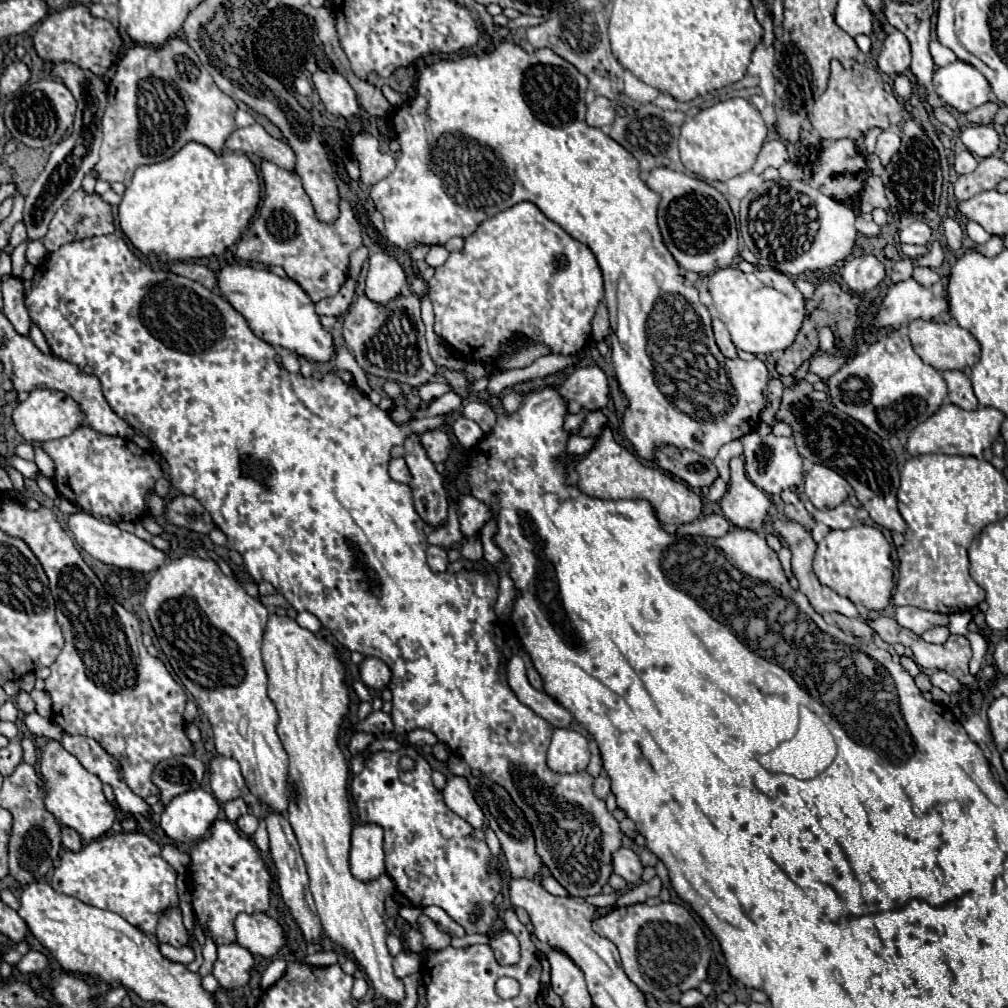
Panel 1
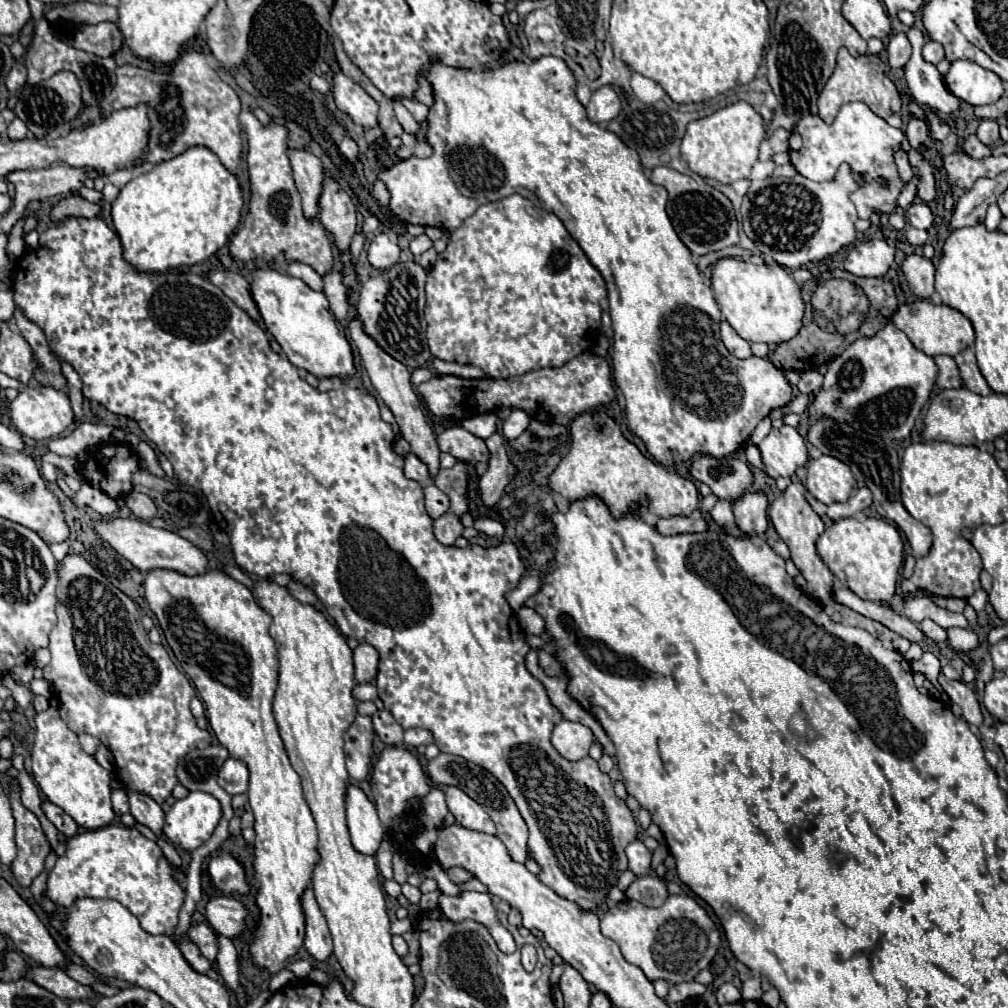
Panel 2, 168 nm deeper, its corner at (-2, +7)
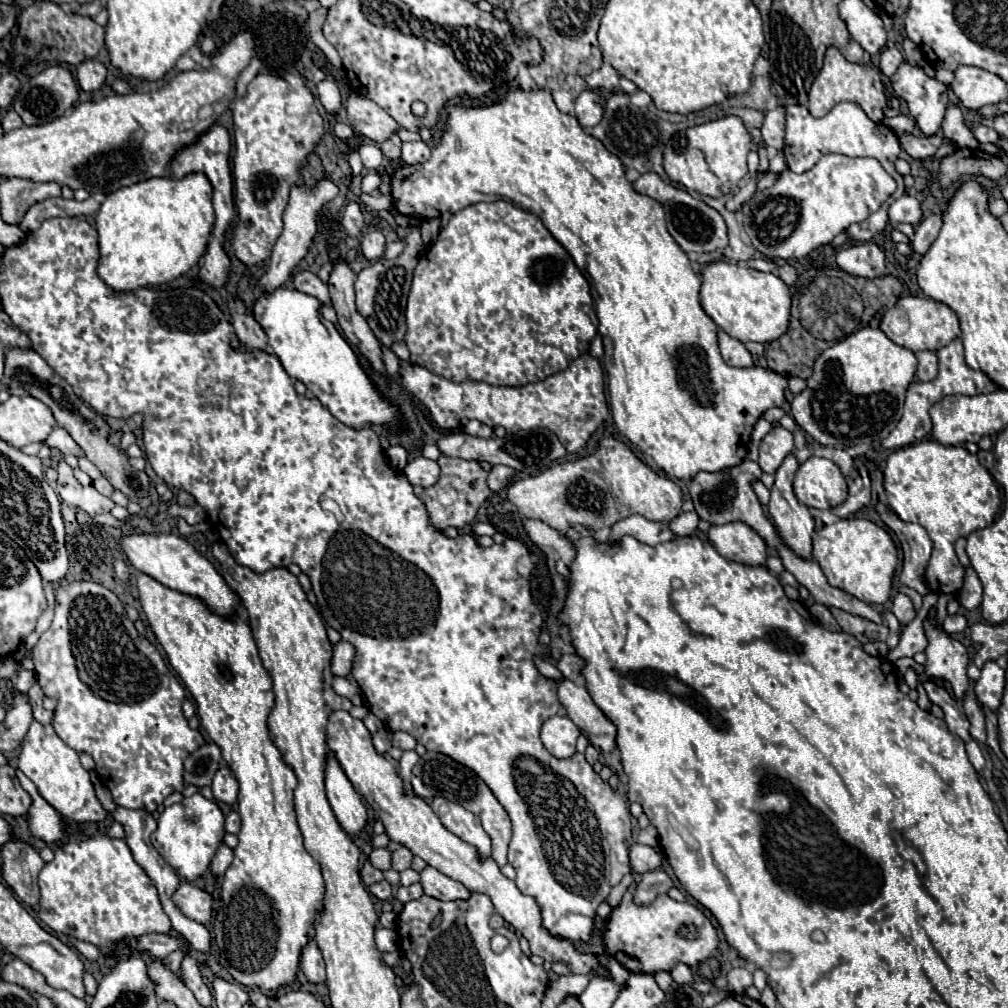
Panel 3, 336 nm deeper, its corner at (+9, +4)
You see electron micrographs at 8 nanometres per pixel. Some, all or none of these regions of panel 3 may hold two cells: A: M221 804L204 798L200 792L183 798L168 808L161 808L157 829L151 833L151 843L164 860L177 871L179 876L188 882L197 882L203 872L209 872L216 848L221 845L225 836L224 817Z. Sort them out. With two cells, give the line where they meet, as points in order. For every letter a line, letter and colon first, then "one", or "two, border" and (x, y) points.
A: one

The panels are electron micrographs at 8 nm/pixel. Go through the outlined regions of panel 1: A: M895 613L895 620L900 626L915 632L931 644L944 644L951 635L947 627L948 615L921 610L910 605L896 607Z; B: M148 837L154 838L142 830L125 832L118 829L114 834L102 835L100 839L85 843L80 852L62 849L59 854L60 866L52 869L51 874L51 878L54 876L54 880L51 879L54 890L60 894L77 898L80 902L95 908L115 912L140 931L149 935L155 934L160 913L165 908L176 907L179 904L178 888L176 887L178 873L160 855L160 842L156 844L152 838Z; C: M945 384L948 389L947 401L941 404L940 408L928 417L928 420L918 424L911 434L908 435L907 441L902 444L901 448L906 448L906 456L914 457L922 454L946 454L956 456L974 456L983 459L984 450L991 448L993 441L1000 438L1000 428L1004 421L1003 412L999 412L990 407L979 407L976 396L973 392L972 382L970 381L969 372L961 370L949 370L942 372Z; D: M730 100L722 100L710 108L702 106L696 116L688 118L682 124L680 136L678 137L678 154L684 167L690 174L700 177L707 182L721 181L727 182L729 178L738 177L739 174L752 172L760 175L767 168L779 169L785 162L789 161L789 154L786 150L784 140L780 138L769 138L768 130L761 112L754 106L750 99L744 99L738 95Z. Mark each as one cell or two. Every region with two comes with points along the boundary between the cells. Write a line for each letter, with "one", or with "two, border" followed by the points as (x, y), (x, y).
A: two, border (946, 625), (940, 624), (929, 627), (920, 636)
B: one
C: two, border (947, 401), (949, 400), (968, 411), (978, 407)
D: two, border (768, 137), (761, 145), (751, 171)

